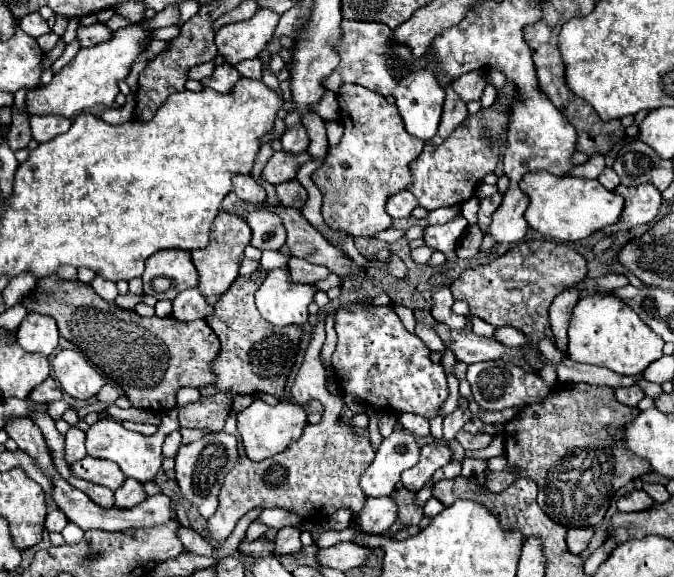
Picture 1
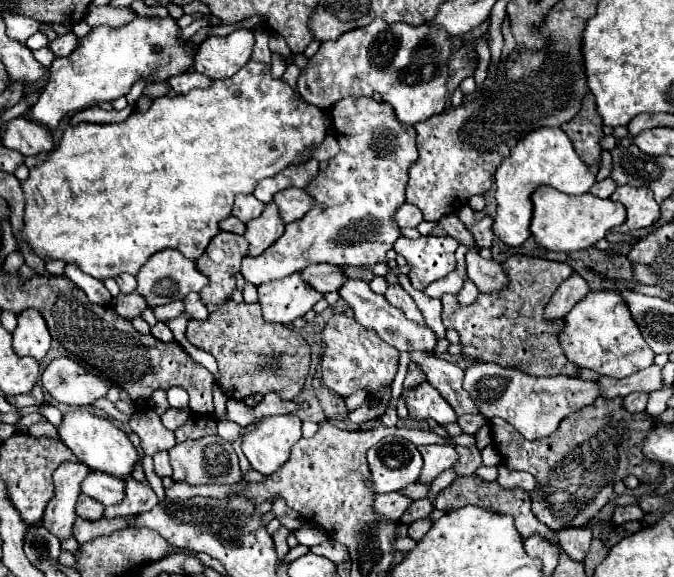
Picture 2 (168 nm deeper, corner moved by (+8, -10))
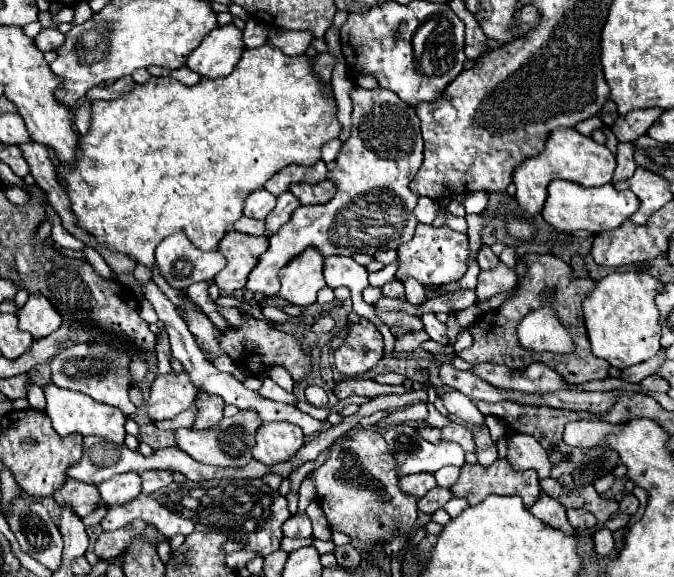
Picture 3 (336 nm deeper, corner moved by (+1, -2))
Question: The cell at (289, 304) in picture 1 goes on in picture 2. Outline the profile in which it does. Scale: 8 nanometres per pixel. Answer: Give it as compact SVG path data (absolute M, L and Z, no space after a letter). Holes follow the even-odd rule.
M290 274L280 280L270 280L258 286L258 304L266 322L292 324L304 316L322 298L320 292L300 280L300 274Z

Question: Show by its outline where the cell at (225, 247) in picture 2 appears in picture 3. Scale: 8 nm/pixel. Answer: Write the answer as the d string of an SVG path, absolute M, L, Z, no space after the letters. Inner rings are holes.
M227 232L219 242L217 250L227 258L227 266L215 276L215 284L221 292L233 294L239 288L245 288L249 272L257 266L259 256L267 250L267 236L251 236L241 232Z

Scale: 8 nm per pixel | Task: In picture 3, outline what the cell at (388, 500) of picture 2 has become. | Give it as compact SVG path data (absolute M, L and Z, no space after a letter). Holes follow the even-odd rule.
M419 472L419 474L409 474L409 476L403 476L401 480L401 490L405 490L405 494L411 494L411 496L425 496L431 488L435 488L437 482L435 482L435 476L429 474L429 472Z

